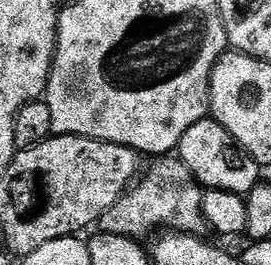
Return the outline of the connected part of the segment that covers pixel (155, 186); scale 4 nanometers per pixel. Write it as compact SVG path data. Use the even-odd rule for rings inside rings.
M160 157L153 163L156 164L148 172L145 170L125 191L124 196L103 215L98 224L99 230L106 235L129 235L137 241L143 240L143 235L161 229L165 232L180 231L183 235L203 236L209 230L202 213L205 188L201 187L194 173L190 173L188 166L179 157Z

